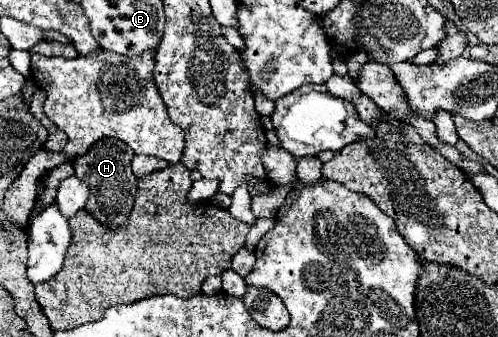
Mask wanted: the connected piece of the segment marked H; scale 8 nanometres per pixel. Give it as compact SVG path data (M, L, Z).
M100 139L96 141L86 155L80 155L72 161L76 169L76 177L84 179L84 183L90 185L90 197L86 203L86 211L98 221L104 223L110 229L118 229L124 223L128 223L128 215L134 207L134 197L138 191L138 179L130 169L134 153L130 147L120 139Z

